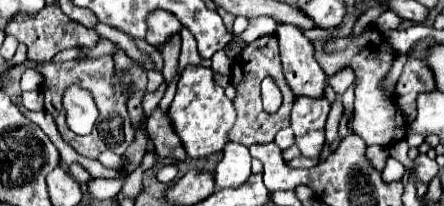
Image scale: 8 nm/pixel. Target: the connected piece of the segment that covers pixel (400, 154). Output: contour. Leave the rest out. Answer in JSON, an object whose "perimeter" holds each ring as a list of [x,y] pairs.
{"perimeter":[[[405,140],[395,142],[395,146],[389,146],[389,154],[391,154],[391,156],[395,156],[397,160],[401,160],[401,162],[405,164],[407,172],[411,174],[411,172],[413,172],[413,162],[407,158],[407,152],[409,152],[409,146],[407,146],[407,142],[405,142]]]}

